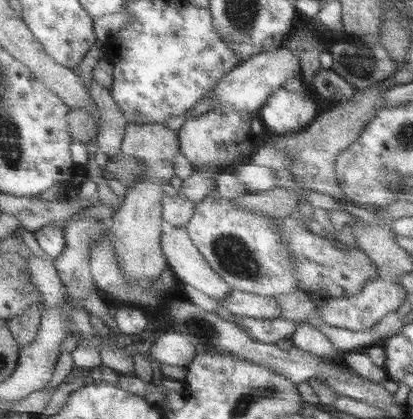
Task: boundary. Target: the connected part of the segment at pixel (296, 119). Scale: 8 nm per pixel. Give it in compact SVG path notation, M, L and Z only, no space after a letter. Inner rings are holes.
M283 87L270 97L261 116L270 134L298 134L314 122L320 111L310 94L300 95Z

